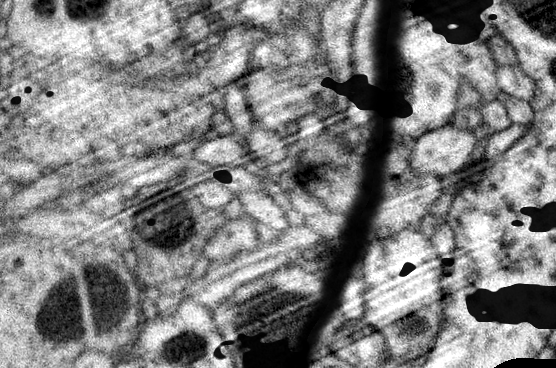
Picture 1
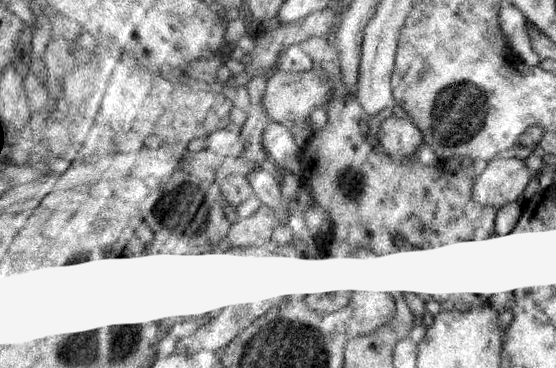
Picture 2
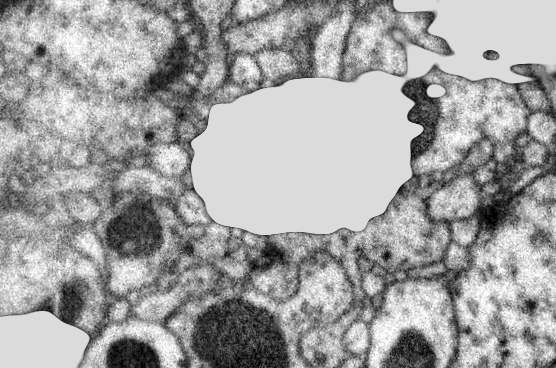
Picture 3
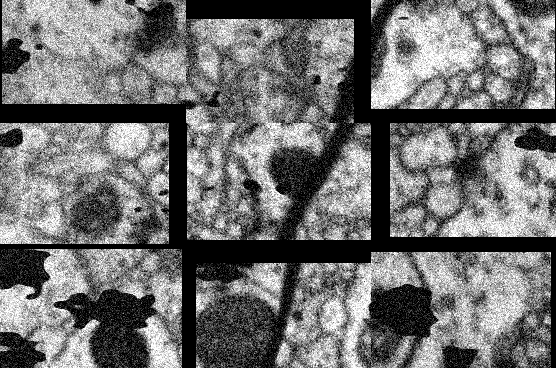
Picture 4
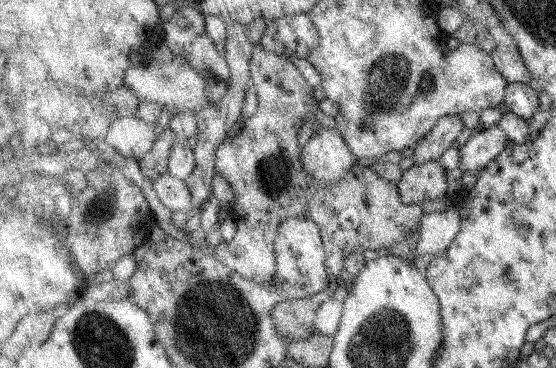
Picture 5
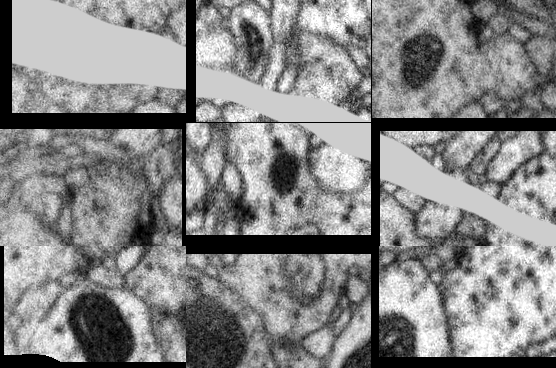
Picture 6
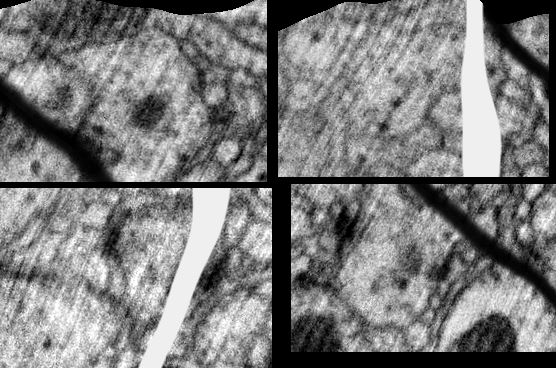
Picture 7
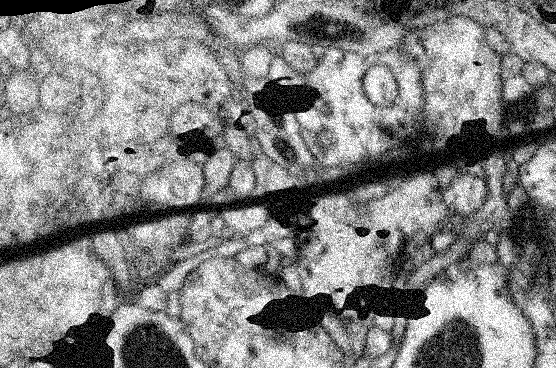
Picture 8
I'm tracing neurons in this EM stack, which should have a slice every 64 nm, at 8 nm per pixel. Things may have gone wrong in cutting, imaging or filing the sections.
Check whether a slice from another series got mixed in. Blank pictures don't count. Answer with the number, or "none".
none

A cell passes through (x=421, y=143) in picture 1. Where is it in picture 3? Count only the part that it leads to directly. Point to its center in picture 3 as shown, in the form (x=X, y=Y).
(x=458, y=200)

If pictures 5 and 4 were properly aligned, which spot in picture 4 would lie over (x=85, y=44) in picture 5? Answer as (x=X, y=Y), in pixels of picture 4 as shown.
(x=89, y=29)

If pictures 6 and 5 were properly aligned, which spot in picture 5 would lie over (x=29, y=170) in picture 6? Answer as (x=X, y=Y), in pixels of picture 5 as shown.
(x=24, y=172)

